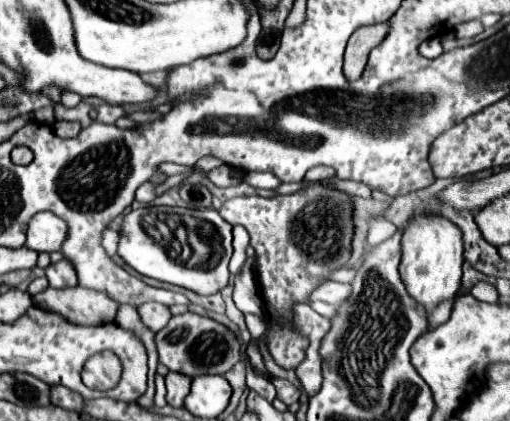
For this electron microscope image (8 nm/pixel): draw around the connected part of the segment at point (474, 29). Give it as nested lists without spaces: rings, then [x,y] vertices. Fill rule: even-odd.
[[[471,20],[471,22],[463,22],[463,24],[455,26],[453,32],[455,32],[457,38],[473,38],[473,36],[483,32],[483,26],[481,26],[479,20]]]

